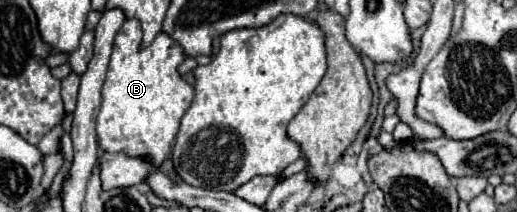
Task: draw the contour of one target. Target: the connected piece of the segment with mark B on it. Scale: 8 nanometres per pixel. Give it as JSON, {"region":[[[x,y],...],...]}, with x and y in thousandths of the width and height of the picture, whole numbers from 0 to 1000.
{"region":[[[242,94],[222,170],[199,396],[199,491],[188,547],[188,670],[199,717],[238,717],[308,792],[331,736],[331,679],[346,623],[346,575],[373,481],[373,406],[342,340],[358,255],[335,179],[311,151],[292,217],[273,236],[269,208],[273,113],[265,94]]]}

